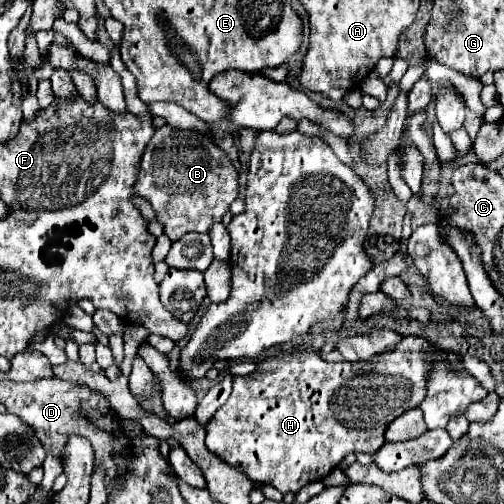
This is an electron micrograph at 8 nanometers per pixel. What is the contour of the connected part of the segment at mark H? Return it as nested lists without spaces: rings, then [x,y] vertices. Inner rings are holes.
[[[406,336],[406,338],[402,338],[402,344],[398,344],[398,348],[394,348],[394,352],[384,352],[382,356],[374,356],[374,360],[362,360],[362,362],[346,362],[346,360],[342,360],[342,362],[326,362],[316,352],[290,352],[290,354],[266,356],[260,362],[256,362],[256,370],[252,374],[234,378],[234,388],[232,388],[232,394],[230,394],[228,402],[220,410],[216,410],[214,418],[206,426],[206,446],[214,454],[218,454],[224,462],[228,462],[230,466],[234,466],[240,472],[244,472],[254,484],[272,484],[272,486],[276,486],[284,494],[286,492],[294,492],[296,494],[302,486],[306,486],[310,482],[318,482],[324,476],[328,476],[346,454],[358,454],[358,452],[374,454],[386,442],[384,440],[384,432],[386,432],[388,424],[394,418],[398,418],[400,414],[404,414],[406,410],[420,406],[420,402],[424,400],[428,370],[432,366],[424,358],[432,358],[432,352],[436,352],[436,350],[440,350],[440,348],[436,344],[432,344],[430,340],[426,340],[426,338]]]

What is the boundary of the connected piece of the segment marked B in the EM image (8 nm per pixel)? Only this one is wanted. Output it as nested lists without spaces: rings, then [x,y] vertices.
[[[162,126],[144,150],[134,190],[152,204],[164,224],[164,234],[174,242],[188,232],[208,232],[212,224],[222,222],[222,216],[238,198],[238,186],[234,164],[212,138],[194,130]]]

